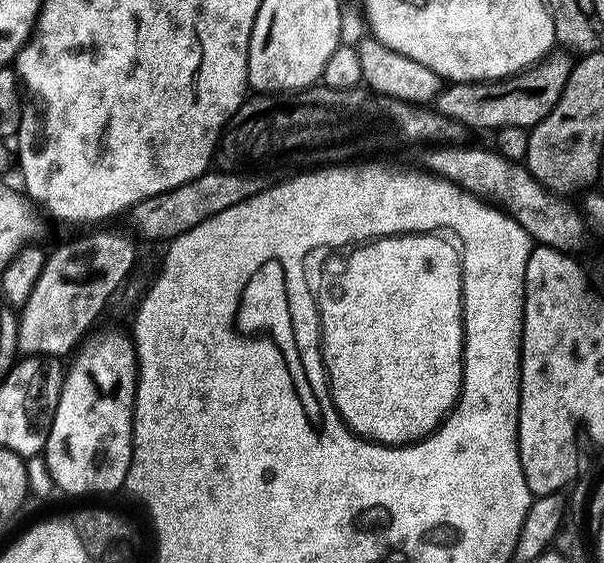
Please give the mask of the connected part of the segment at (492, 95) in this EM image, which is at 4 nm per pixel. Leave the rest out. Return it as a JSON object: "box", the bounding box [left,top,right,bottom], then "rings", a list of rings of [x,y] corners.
{"box":[434,49,573,129],"rings":[[[553,49],[543,58],[509,75],[507,79],[493,79],[491,81],[477,81],[474,83],[457,83],[445,86],[434,100],[435,110],[446,117],[458,121],[465,129],[472,127],[505,127],[518,125],[519,127],[533,128],[541,123],[554,109],[558,97],[562,97],[562,89],[566,89],[566,81],[572,72],[573,56],[566,52]]]}

